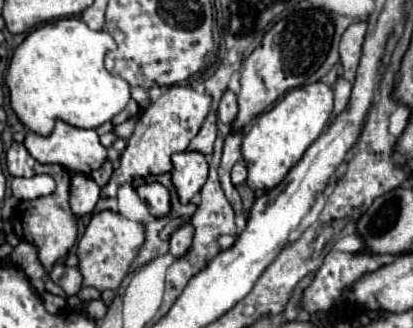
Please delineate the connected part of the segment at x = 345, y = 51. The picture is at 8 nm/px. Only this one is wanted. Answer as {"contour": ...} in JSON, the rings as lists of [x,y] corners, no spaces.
{"contour":[[[352,23],[340,41],[340,61],[344,69],[342,77],[348,79],[350,83],[356,77],[356,69],[358,69],[362,45],[364,45],[364,35],[366,35],[366,23]]]}

